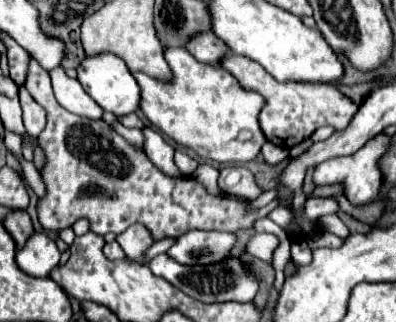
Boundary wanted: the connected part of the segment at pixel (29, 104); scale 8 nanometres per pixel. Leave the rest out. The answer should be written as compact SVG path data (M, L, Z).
M25 86L19 88L21 106L23 106L23 124L29 136L39 136L45 128L45 110L31 98Z

